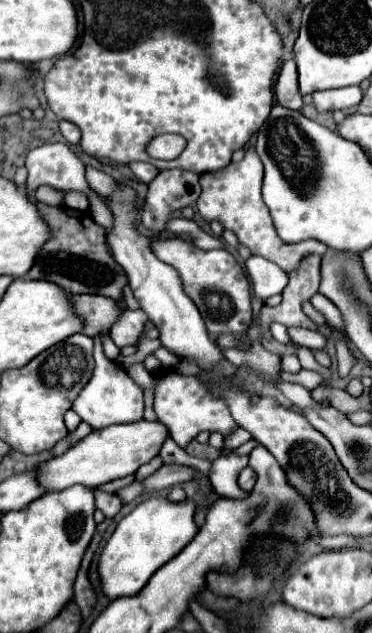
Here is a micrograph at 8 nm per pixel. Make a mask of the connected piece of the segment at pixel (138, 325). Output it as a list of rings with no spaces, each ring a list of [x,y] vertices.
[[[126,309],[124,315],[118,319],[118,323],[110,329],[110,337],[116,343],[116,347],[126,347],[126,345],[136,345],[138,337],[144,331],[144,323],[148,321],[144,311],[130,311]]]

